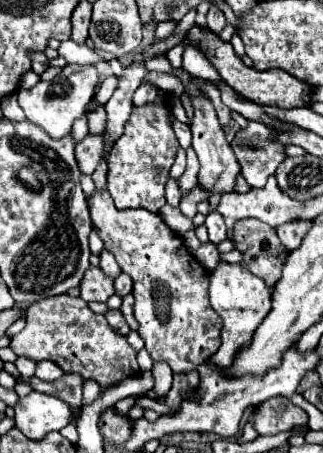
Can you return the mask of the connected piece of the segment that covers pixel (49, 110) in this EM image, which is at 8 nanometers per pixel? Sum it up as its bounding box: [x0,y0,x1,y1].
[18,64,98,138]

